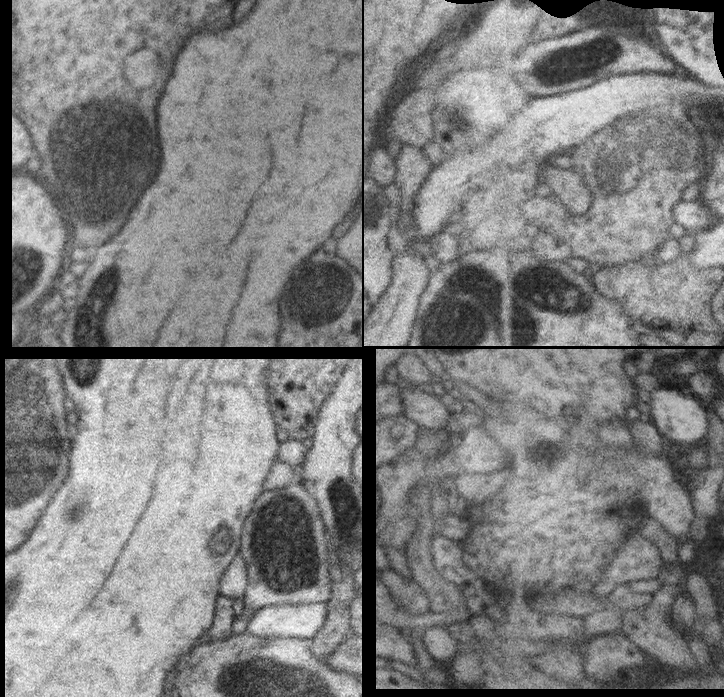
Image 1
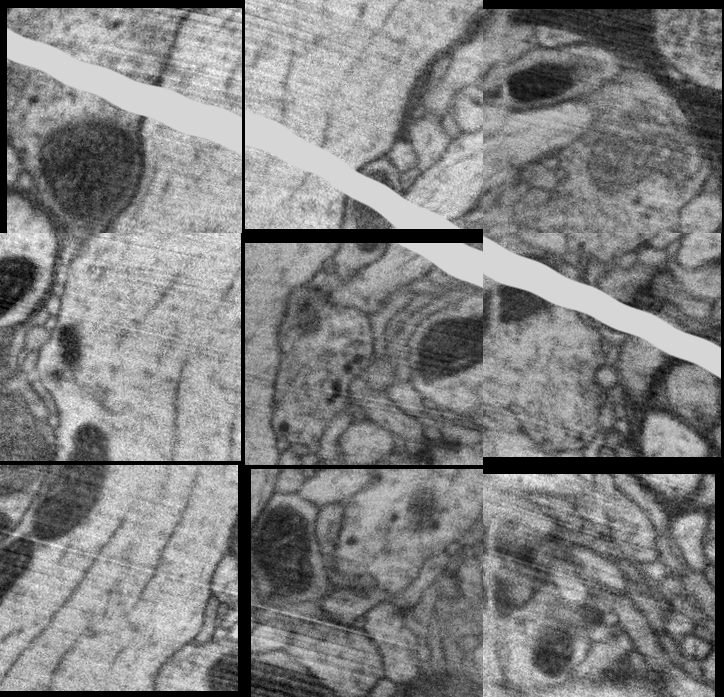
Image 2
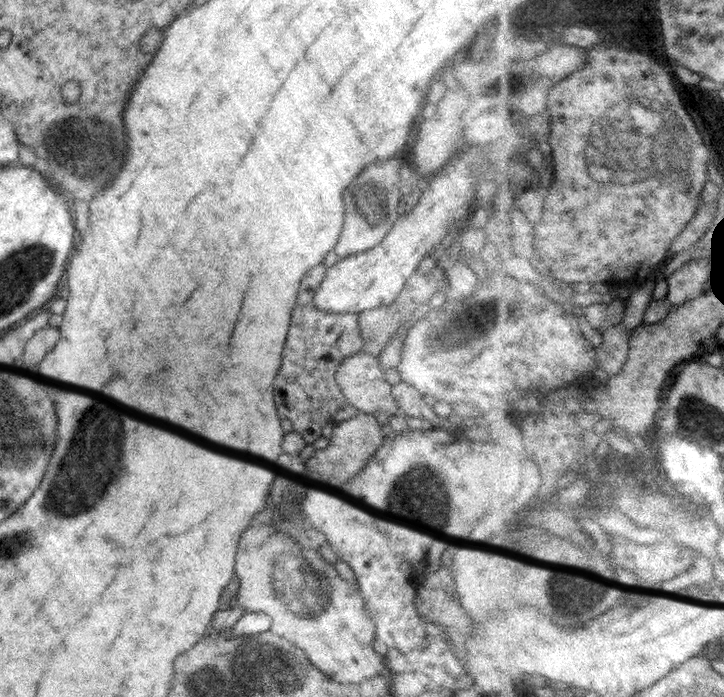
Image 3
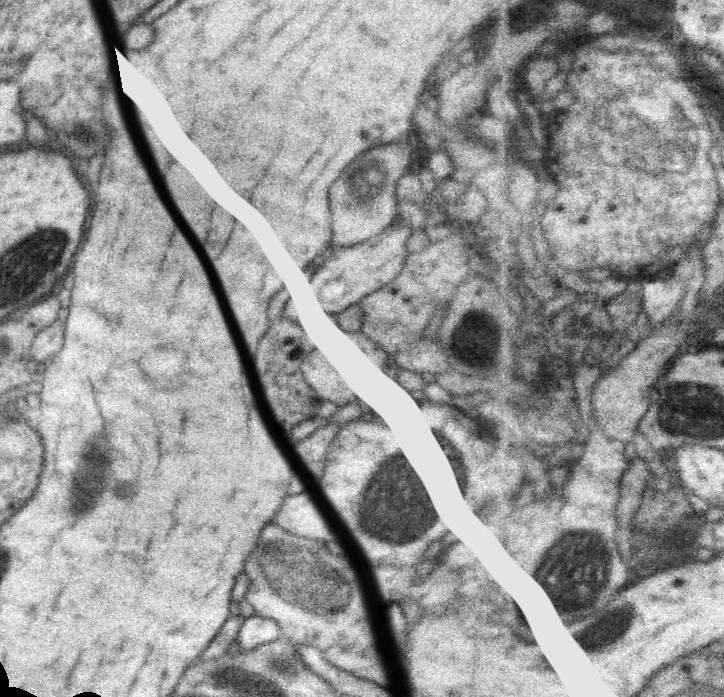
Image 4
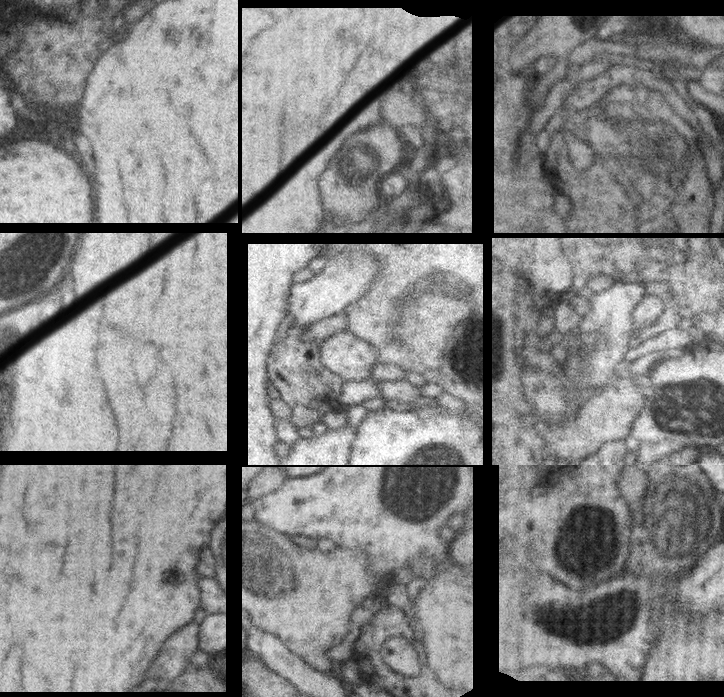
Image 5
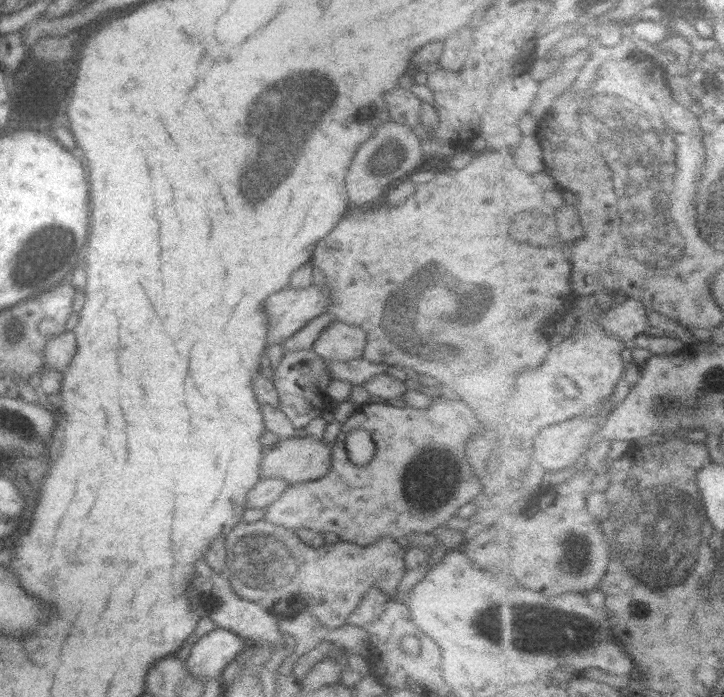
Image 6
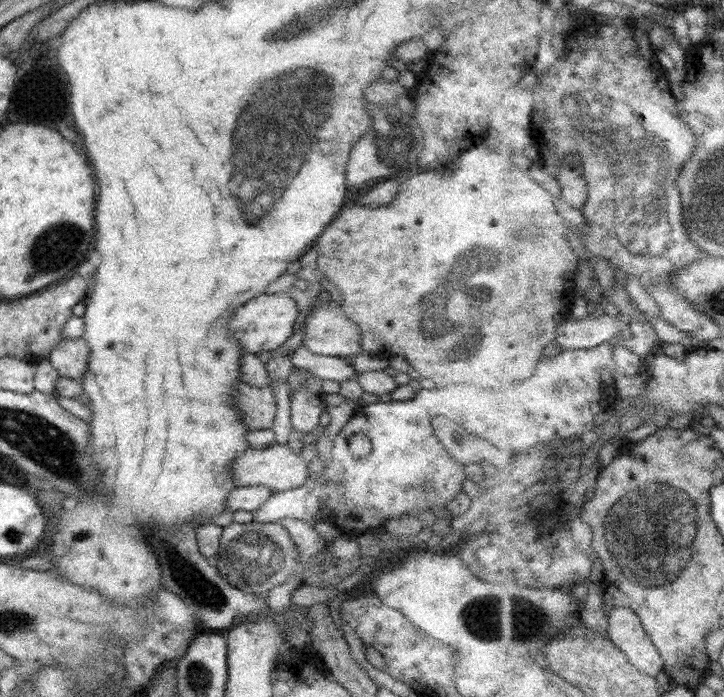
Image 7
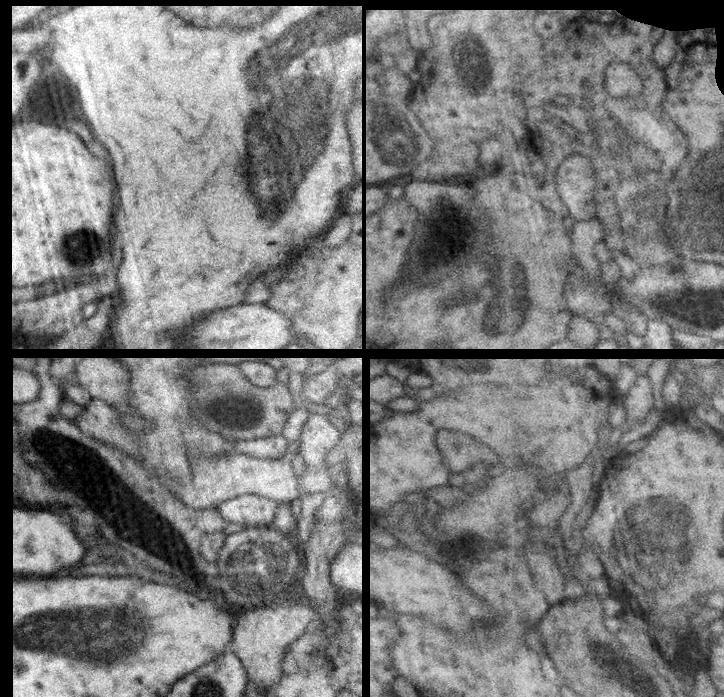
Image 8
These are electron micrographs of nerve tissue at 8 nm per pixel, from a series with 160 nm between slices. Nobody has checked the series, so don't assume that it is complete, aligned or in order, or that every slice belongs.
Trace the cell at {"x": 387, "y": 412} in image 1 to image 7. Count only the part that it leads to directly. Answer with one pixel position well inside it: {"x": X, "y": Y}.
{"x": 276, "y": 467}

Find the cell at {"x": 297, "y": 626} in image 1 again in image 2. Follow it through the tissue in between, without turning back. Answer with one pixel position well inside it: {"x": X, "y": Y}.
{"x": 268, "y": 637}

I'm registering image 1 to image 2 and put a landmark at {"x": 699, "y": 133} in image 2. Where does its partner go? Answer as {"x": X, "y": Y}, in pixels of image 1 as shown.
{"x": 701, "y": 127}

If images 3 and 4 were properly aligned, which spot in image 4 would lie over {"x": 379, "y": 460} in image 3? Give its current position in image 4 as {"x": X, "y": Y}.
{"x": 354, "y": 460}

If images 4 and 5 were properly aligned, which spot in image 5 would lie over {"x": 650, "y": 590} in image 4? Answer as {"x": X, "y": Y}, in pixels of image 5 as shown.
{"x": 660, "y": 577}

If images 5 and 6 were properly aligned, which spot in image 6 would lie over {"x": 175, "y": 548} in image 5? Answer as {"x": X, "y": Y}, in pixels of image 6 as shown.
{"x": 195, "y": 559}

